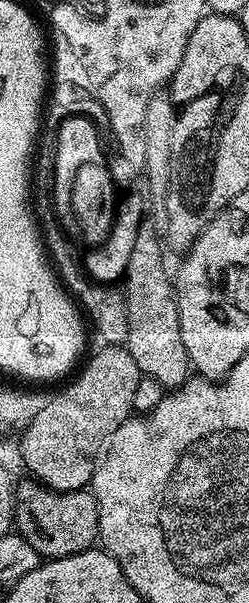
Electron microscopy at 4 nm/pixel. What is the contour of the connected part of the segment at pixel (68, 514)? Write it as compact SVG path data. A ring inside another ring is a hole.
M38 482L30 483L23 488L23 500L36 526L43 531L30 533L29 536L40 557L72 556L96 543L99 535L99 507L90 491L52 492Z

